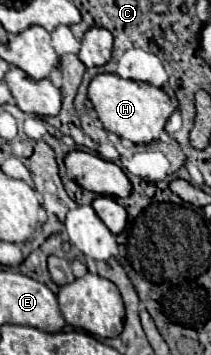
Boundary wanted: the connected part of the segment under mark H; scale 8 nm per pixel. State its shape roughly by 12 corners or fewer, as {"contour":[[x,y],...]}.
{"contour":[[111,73],[91,81],[105,131],[155,143],[175,111],[149,83]]}

